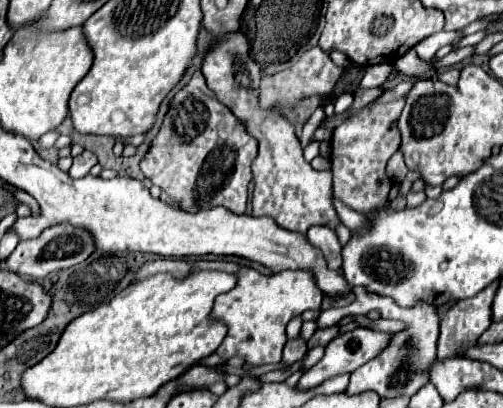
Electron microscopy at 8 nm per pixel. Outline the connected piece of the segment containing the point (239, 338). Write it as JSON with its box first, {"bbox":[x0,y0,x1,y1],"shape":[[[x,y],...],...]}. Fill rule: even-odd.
{"bbox":[213,267,321,365],"shape":[[[241,267],[237,273],[237,287],[215,299],[213,317],[227,323],[229,331],[217,353],[223,359],[233,355],[243,357],[249,365],[279,363],[287,335],[285,327],[291,317],[307,309],[321,307],[321,291],[309,271],[281,271],[277,275],[261,275],[251,267]]]}

